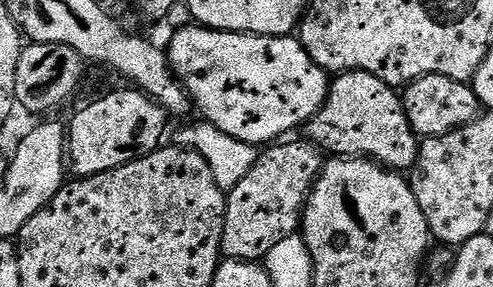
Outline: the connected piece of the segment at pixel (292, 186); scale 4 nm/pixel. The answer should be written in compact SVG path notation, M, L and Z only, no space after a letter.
M289 141L266 146L258 154L251 173L247 173L243 181L234 183L233 190L228 192L221 238L221 253L225 259L256 263L264 260L279 241L298 234L309 193L321 173L323 155L308 141L285 142Z

